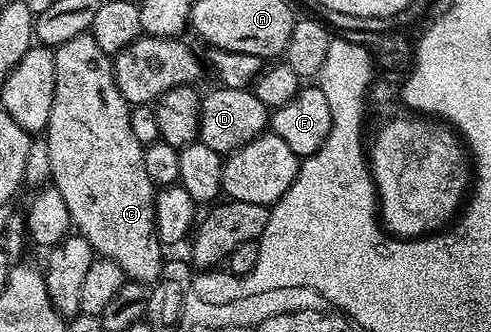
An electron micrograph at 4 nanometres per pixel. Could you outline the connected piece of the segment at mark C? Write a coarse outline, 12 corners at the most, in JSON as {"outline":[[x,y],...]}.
{"outline":[[55,47],[51,185],[131,281],[156,282],[157,187],[112,58]]}

